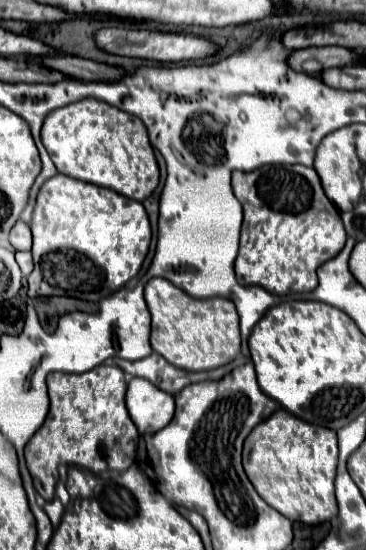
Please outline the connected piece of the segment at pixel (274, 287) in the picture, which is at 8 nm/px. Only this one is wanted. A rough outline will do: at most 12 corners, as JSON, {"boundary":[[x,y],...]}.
{"boundary":[[314,168],[232,172],[236,278],[312,292],[346,244]]}

